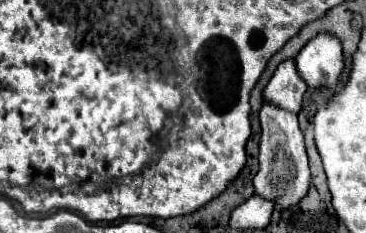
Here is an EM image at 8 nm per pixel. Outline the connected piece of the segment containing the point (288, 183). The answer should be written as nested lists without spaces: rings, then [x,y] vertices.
[[[264,104],[260,110],[260,124],[262,124],[262,138],[260,138],[260,170],[254,176],[254,190],[260,198],[268,198],[276,204],[278,210],[286,210],[296,206],[300,198],[308,194],[310,170],[308,170],[308,156],[304,150],[304,136],[298,128],[296,114],[284,112],[270,104]]]

